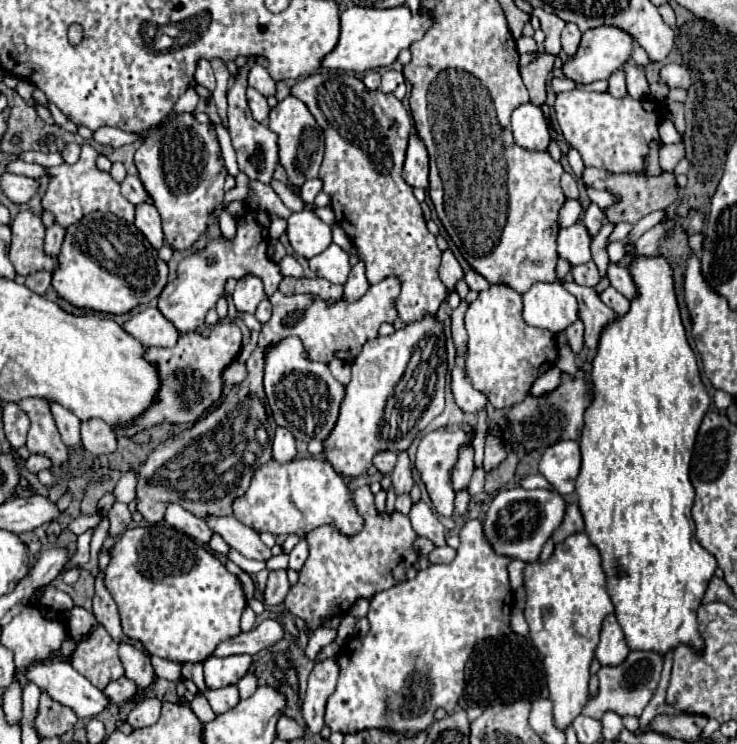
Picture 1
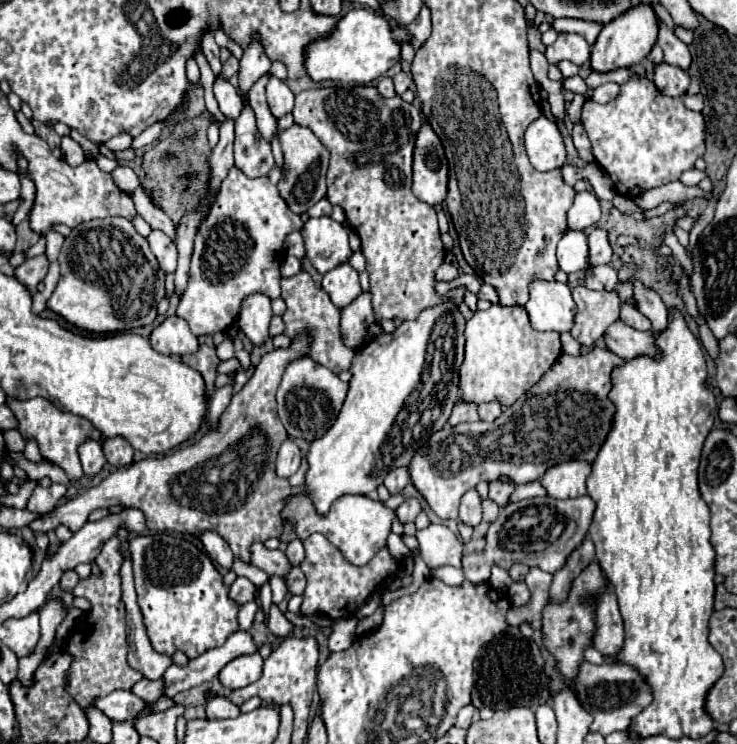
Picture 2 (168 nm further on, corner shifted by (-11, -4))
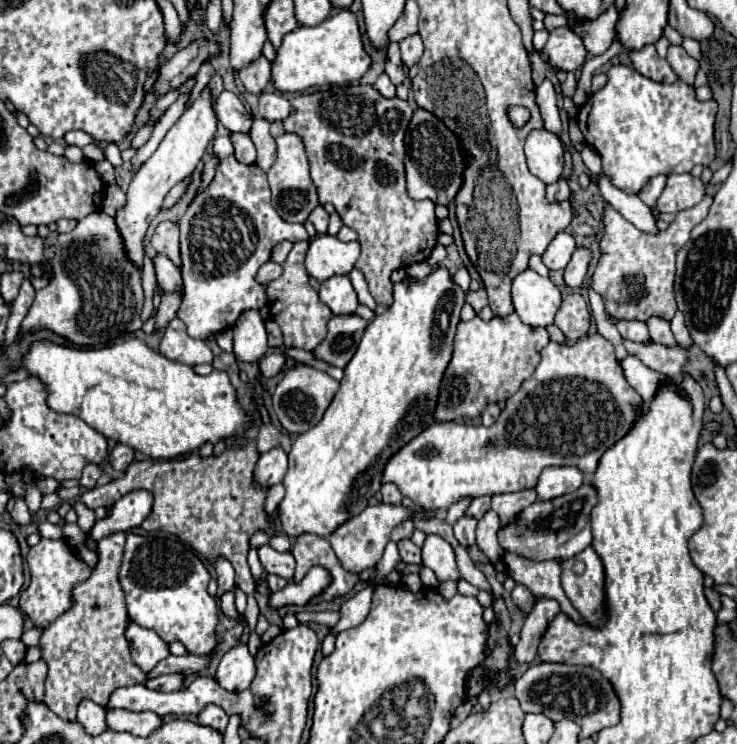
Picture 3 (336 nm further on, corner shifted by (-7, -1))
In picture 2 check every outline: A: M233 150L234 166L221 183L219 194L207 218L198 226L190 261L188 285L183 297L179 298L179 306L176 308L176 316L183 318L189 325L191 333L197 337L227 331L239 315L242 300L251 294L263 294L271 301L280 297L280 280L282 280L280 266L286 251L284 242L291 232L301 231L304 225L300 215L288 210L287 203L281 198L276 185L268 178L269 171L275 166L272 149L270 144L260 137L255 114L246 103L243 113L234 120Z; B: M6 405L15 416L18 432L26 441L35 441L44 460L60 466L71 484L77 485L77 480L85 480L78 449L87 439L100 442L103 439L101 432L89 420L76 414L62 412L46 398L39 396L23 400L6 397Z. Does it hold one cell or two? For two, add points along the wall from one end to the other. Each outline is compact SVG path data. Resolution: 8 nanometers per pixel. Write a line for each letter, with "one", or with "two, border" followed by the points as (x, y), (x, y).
A: two, border (234, 166), (237, 166), (249, 177), (267, 176)
B: one

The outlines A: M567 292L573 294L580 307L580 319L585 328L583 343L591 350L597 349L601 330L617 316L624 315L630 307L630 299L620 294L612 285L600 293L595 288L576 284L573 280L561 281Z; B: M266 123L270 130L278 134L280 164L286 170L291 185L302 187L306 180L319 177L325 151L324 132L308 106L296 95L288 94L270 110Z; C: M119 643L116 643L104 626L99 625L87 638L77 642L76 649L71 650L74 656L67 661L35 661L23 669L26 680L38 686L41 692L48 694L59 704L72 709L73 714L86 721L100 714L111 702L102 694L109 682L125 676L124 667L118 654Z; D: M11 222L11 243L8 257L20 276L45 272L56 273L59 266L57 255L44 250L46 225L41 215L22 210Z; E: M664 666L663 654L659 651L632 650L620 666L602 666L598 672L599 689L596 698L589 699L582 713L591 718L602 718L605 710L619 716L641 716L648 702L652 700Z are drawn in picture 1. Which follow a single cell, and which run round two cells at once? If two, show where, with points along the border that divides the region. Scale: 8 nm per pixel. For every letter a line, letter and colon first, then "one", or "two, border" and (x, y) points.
A: two, border (599, 293), (598, 296), (617, 315)
B: one
C: two, border (69, 659), (69, 663), (77, 671), (100, 689)
D: one
E: one

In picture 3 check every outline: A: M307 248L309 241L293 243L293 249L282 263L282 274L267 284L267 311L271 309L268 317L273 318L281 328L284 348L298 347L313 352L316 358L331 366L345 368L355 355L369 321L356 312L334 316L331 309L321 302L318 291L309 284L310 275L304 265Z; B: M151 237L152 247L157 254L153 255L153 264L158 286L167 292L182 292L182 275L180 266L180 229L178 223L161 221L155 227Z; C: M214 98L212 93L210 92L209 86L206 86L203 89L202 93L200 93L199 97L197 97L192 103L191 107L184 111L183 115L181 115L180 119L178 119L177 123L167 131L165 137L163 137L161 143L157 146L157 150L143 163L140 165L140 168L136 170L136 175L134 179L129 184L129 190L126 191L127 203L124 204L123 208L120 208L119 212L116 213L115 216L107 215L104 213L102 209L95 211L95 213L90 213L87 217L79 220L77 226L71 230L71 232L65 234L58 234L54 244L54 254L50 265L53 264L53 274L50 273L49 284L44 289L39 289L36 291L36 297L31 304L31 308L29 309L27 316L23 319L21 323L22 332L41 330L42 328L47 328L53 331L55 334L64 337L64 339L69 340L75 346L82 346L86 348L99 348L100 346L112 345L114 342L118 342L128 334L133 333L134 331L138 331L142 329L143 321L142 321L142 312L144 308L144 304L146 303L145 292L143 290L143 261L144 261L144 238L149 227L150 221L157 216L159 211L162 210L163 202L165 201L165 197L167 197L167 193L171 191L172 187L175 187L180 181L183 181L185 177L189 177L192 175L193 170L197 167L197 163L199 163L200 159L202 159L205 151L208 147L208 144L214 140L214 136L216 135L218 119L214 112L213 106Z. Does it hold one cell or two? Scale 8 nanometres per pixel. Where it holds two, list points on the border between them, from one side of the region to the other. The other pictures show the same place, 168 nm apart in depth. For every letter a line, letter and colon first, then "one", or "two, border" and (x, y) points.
A: two, border (334, 316), (327, 322), (326, 335), (314, 351)
B: two, border (157, 254), (164, 254), (179, 268)
C: two, border (114, 216), (115, 226), (123, 241), (127, 256), (141, 267)

